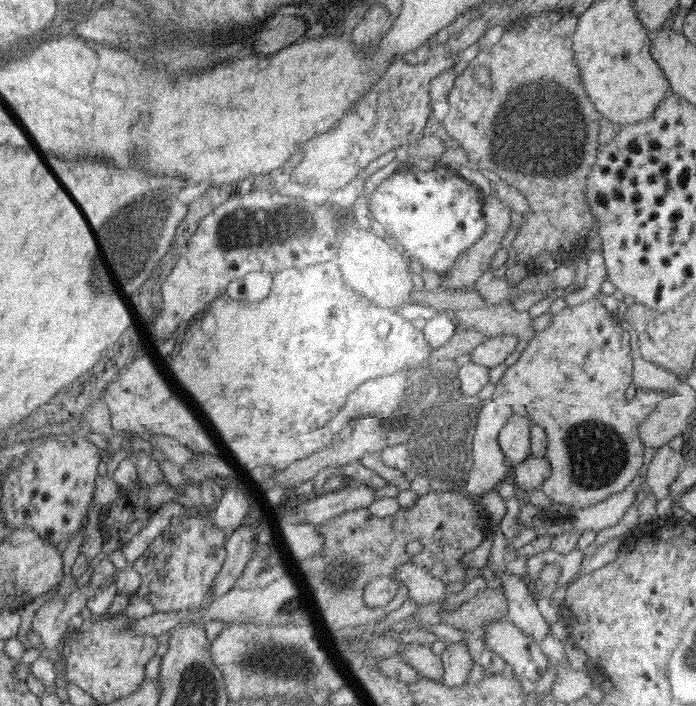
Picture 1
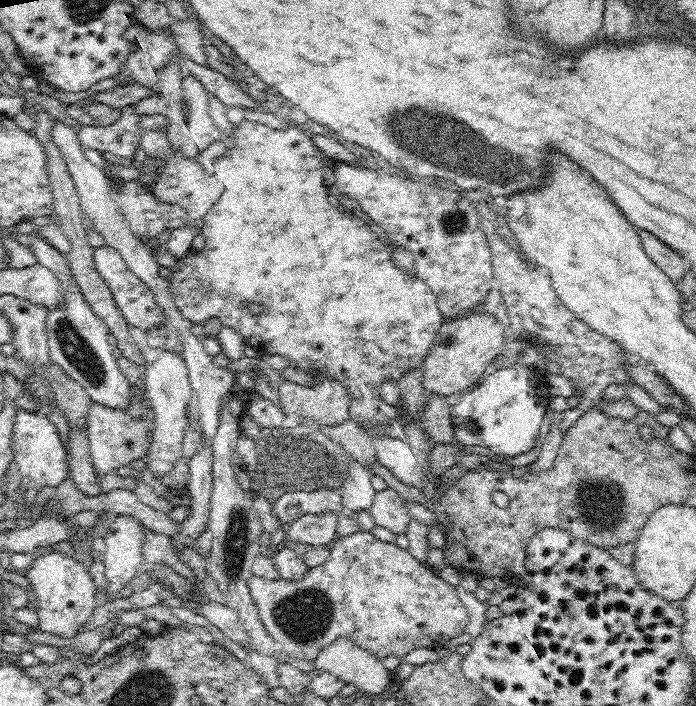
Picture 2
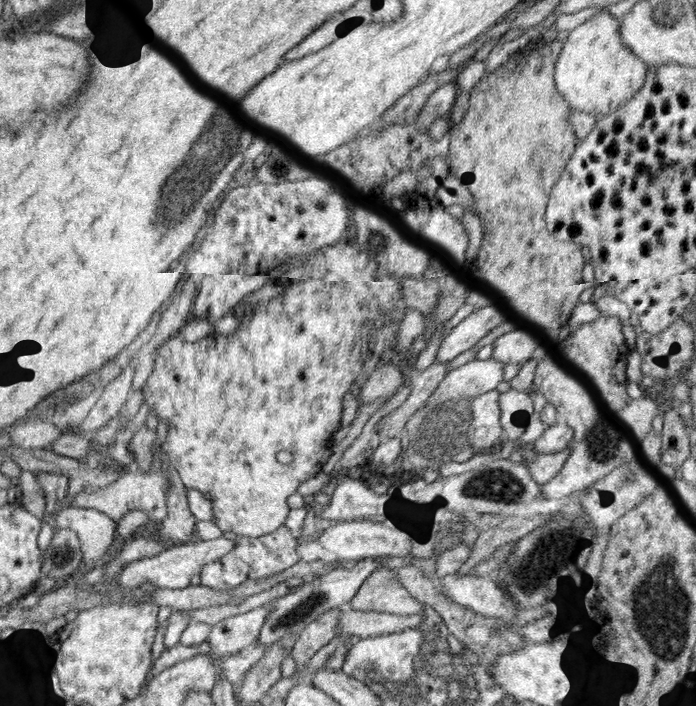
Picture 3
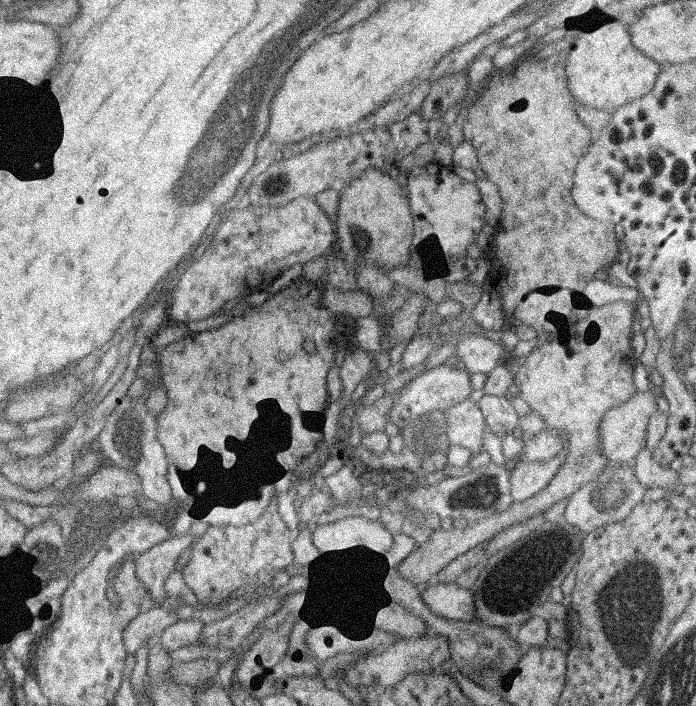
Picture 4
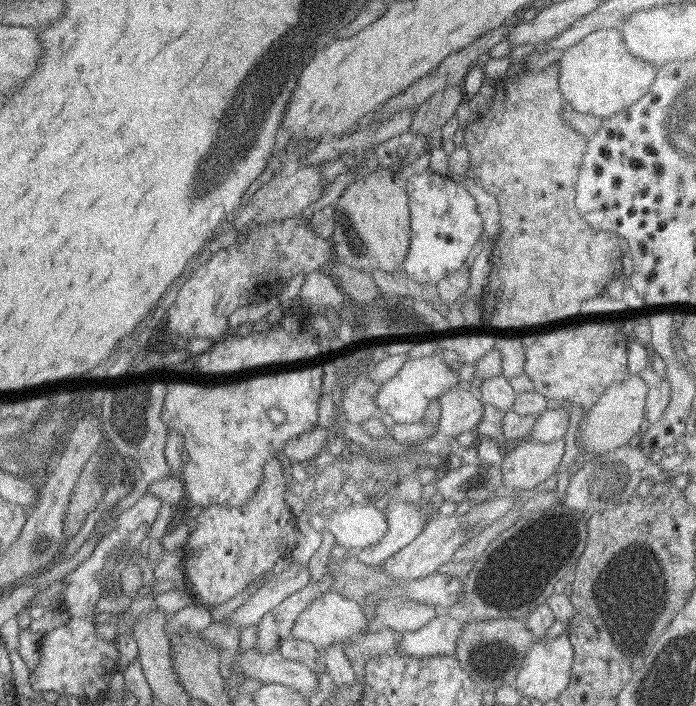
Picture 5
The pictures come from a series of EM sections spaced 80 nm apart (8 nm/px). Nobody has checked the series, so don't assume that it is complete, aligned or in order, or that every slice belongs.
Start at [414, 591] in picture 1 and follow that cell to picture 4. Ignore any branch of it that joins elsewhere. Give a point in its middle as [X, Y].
[348, 541]

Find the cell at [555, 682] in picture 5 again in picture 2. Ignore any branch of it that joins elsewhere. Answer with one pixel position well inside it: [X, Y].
[66, 595]

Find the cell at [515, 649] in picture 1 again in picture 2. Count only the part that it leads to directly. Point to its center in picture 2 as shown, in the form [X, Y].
[121, 551]

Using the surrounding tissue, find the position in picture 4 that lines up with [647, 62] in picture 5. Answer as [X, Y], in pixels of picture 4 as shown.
[647, 58]

